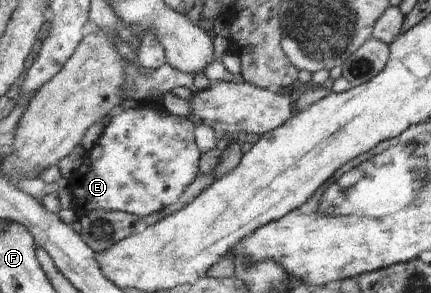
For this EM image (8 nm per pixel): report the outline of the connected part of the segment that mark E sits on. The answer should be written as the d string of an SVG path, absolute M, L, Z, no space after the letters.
M160 101L124 105L112 115L99 144L87 152L85 168L71 174L75 210L124 211L143 217L178 203L202 172L195 128L189 119L167 112Z

